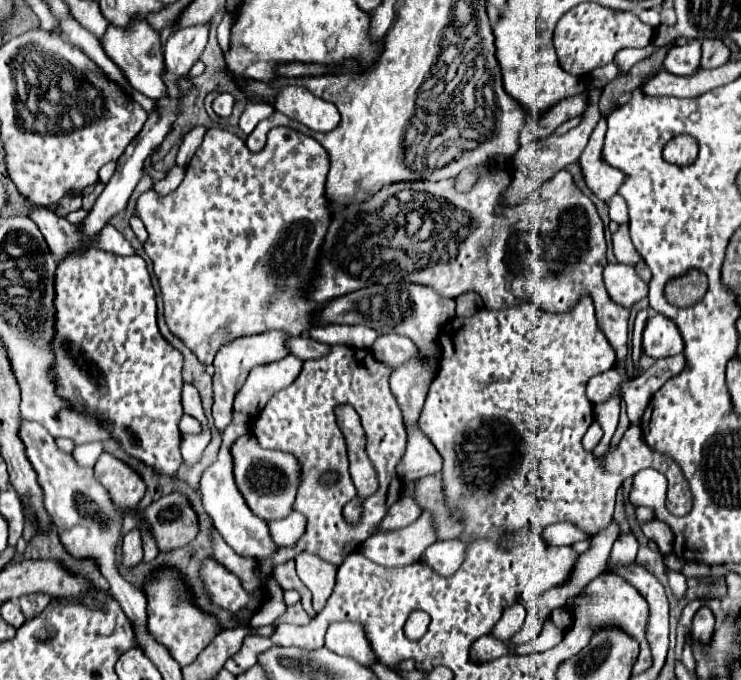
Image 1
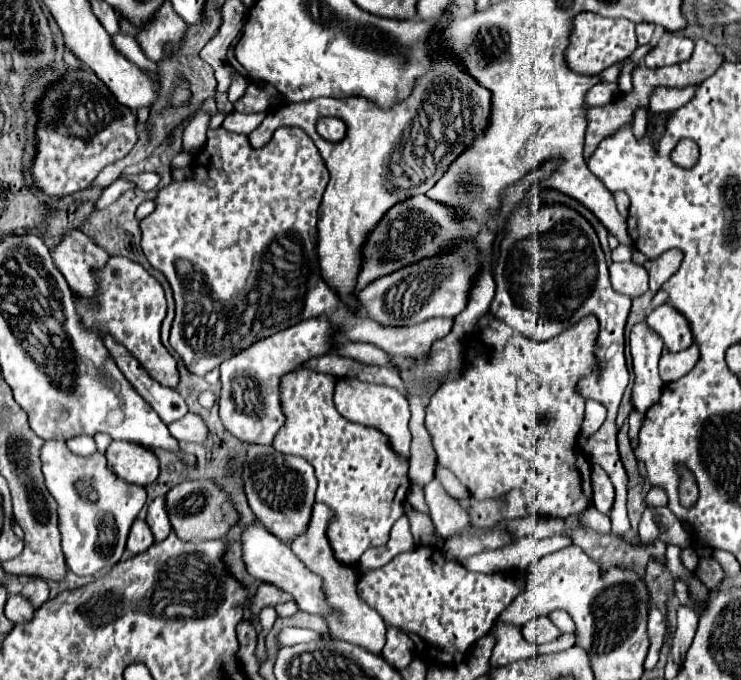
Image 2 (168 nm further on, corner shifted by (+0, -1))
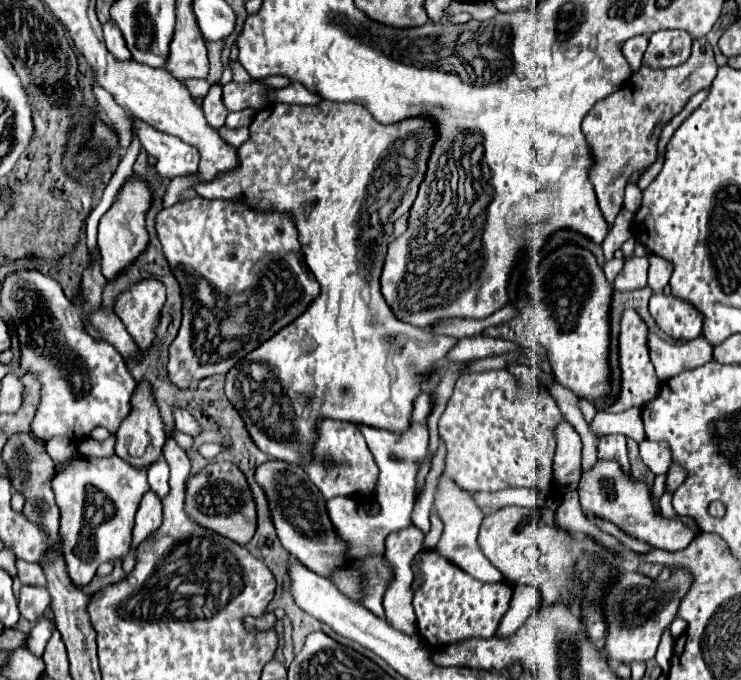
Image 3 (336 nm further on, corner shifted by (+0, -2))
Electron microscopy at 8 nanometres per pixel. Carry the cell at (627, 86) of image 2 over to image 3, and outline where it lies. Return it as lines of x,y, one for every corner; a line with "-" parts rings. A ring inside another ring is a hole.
635,36
635,38
629,38
629,40
623,44
623,56
625,56
627,62
633,66
633,72
635,72
637,66
641,66
641,58
643,58
643,54
645,54
647,42
649,42
647,36

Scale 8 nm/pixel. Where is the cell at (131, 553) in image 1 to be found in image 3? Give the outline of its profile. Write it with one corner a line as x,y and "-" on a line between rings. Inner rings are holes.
147,492
141,500
141,506
135,516
133,528
133,546
139,546
151,532
161,526
161,500
155,492

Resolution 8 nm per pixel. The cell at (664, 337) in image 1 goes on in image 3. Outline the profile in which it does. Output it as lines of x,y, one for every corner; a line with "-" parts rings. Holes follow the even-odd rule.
653,294
649,300
649,310
657,320
659,328
673,338
691,340
701,334
701,312
673,294

